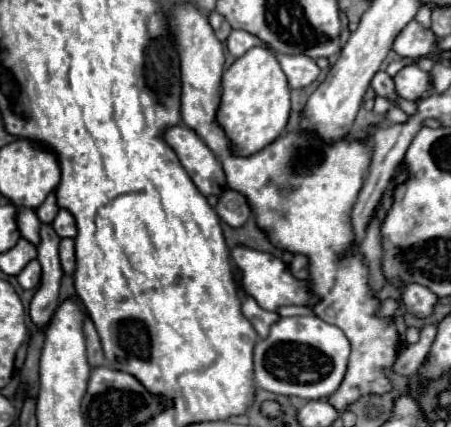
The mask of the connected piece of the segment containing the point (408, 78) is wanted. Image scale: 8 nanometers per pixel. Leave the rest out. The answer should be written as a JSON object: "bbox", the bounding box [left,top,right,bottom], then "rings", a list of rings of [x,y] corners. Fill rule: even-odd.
{"bbox":[395,65,433,101],"rings":[[[407,65],[395,75],[395,87],[399,97],[407,101],[421,101],[433,93],[431,73],[421,71],[417,65]]]}

